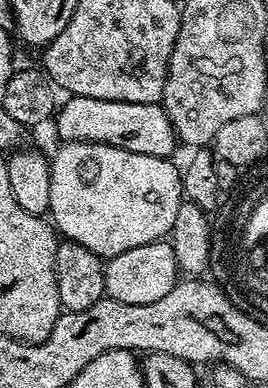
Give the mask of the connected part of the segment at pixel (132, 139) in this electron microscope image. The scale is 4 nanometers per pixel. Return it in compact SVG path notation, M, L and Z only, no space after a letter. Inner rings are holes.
M74 95L65 98L59 104L54 115L54 124L59 137L66 143L105 143L114 145L118 149L126 149L130 153L142 153L146 157L162 157L163 159L175 156L178 140L176 130L167 113L164 112L160 103L131 103L130 101L102 101L94 97L82 97Z

